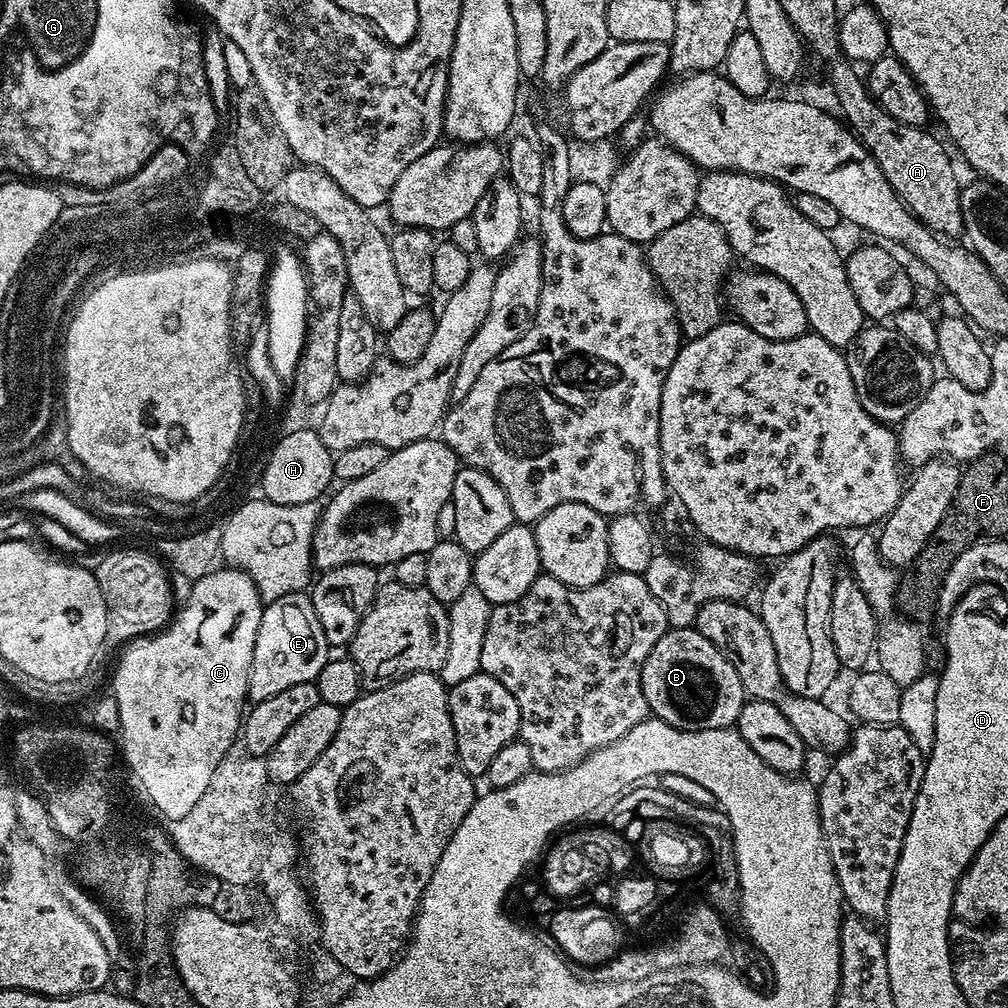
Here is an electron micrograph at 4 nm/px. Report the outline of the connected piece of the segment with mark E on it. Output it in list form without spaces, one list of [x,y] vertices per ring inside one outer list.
[[[307,591],[291,592],[277,600],[267,601],[264,605],[262,622],[258,626],[258,638],[254,638],[254,658],[248,683],[248,700],[252,704],[262,702],[266,698],[274,698],[274,694],[298,686],[298,682],[313,682],[322,670],[324,663],[330,659],[330,646],[326,642],[326,634],[322,634],[322,622],[318,614],[314,614],[314,602]]]

